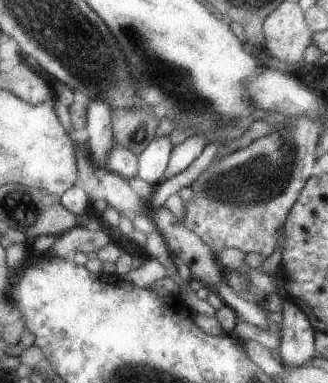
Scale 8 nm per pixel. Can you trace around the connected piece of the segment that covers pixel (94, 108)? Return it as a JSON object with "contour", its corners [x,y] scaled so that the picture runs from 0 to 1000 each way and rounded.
{"contour":[[[268,261],[259,277],[259,337],[268,366],[259,381],[271,386],[277,426],[293,436],[320,439],[326,402],[345,381],[341,332],[335,319],[338,282],[308,261]]]}

